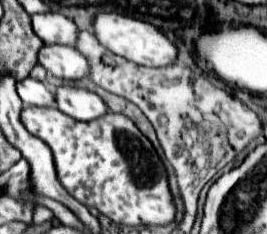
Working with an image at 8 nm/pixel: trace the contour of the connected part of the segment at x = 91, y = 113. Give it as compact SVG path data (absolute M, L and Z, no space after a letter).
M59 86L55 94L57 94L57 108L75 120L87 122L107 114L105 102L89 90L75 86Z

